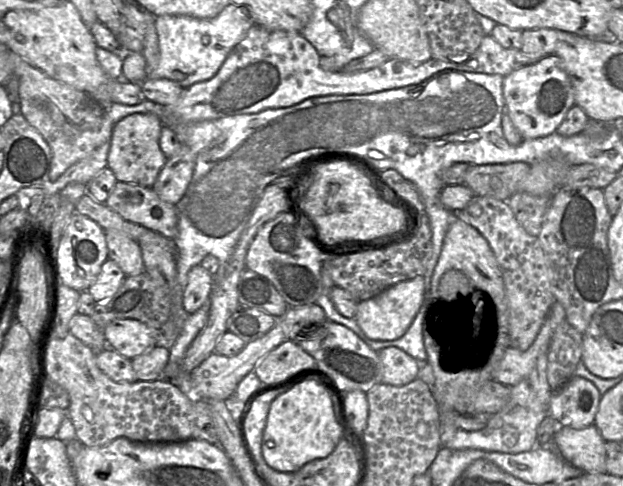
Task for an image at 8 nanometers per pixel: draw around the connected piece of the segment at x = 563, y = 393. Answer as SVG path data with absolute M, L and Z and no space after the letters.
M573 376L558 391L554 391L548 406L548 415L557 421L559 427L581 429L592 425L601 400L598 388L589 380Z

